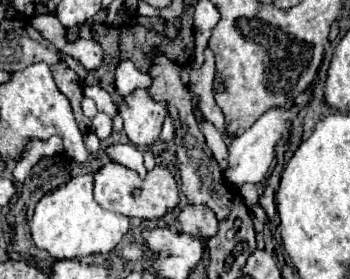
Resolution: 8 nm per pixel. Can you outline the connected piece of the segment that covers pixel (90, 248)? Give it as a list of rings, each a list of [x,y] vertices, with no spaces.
[[[92,174],[76,176],[68,184],[60,186],[58,190],[46,194],[34,210],[30,220],[30,232],[34,244],[50,252],[50,256],[64,260],[64,258],[84,258],[90,254],[108,254],[112,252],[124,234],[130,228],[130,220],[122,214],[108,212],[100,208],[94,200],[92,192]]]

